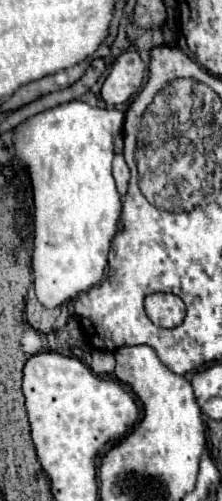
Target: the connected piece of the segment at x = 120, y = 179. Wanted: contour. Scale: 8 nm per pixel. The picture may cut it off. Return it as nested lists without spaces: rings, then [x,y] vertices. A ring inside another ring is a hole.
[[[122,153],[114,155],[112,174],[114,179],[116,179],[116,187],[118,187],[120,195],[124,195],[126,187],[128,187],[128,179],[130,179],[130,169],[128,169]]]

